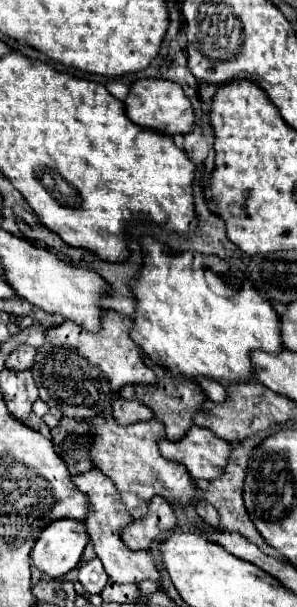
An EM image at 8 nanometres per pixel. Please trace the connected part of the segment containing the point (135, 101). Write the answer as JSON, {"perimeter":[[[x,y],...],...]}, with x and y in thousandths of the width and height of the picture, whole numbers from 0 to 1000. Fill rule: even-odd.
{"perimeter":[[[465,130],[444,140],[418,173],[424,173],[424,189],[438,189],[438,196],[485,213],[512,213],[559,222],[626,222],[626,219],[646,219],[660,209],[660,189],[653,189],[646,170],[626,160],[620,147],[586,133]]]}

